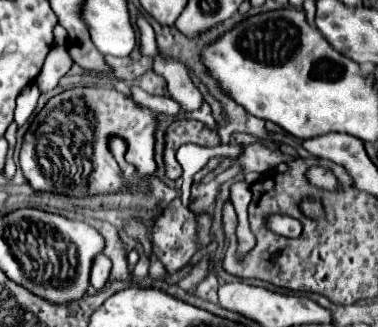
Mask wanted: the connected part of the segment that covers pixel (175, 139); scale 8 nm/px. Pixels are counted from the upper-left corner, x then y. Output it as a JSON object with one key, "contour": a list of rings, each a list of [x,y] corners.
{"contour":[[[174,120],[166,130],[166,146],[164,146],[164,164],[166,177],[176,180],[182,176],[182,166],[176,160],[176,152],[182,144],[197,144],[214,147],[221,143],[216,128],[206,128],[202,122],[196,120]]]}

